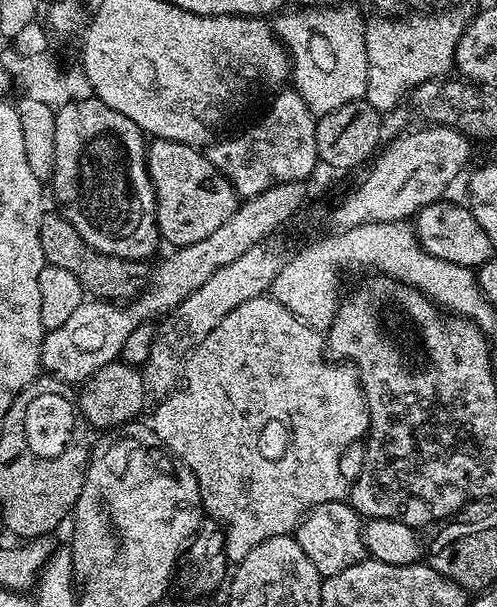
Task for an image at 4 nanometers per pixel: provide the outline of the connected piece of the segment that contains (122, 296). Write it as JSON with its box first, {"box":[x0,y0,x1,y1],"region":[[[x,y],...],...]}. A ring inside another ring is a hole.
{"box":[39,214,151,302],"region":[[[46,214],[43,226],[39,230],[39,242],[43,246],[43,258],[46,264],[54,264],[79,278],[82,293],[90,297],[112,302],[128,302],[140,295],[147,287],[151,268],[140,260],[124,260],[111,254],[95,250],[60,214]]]}

